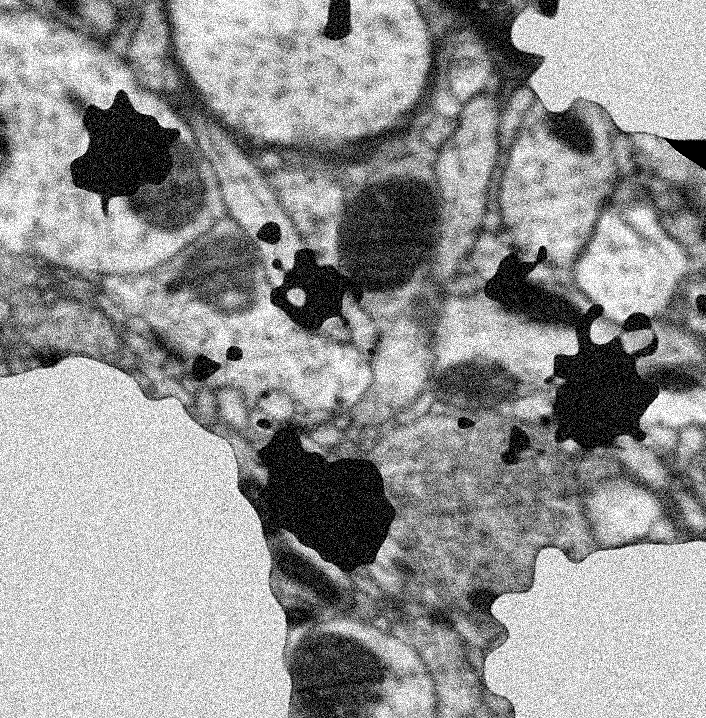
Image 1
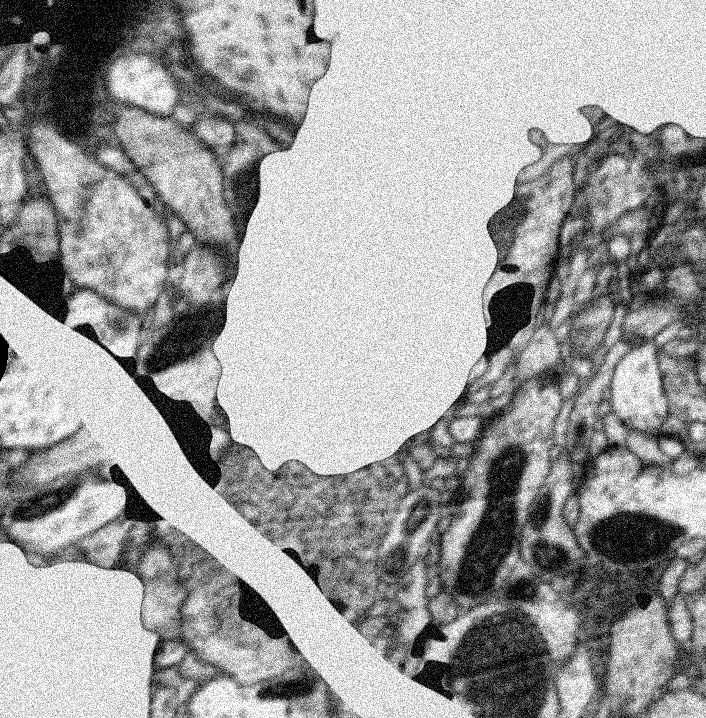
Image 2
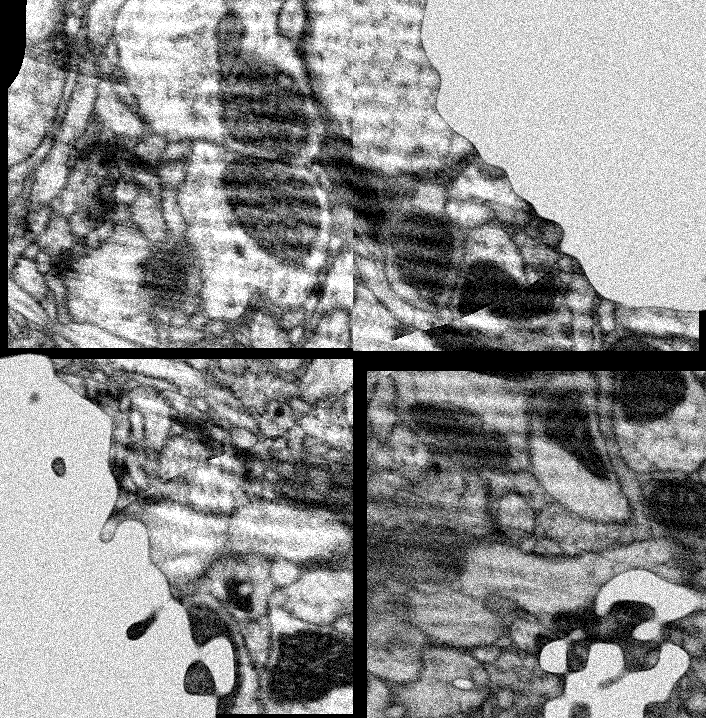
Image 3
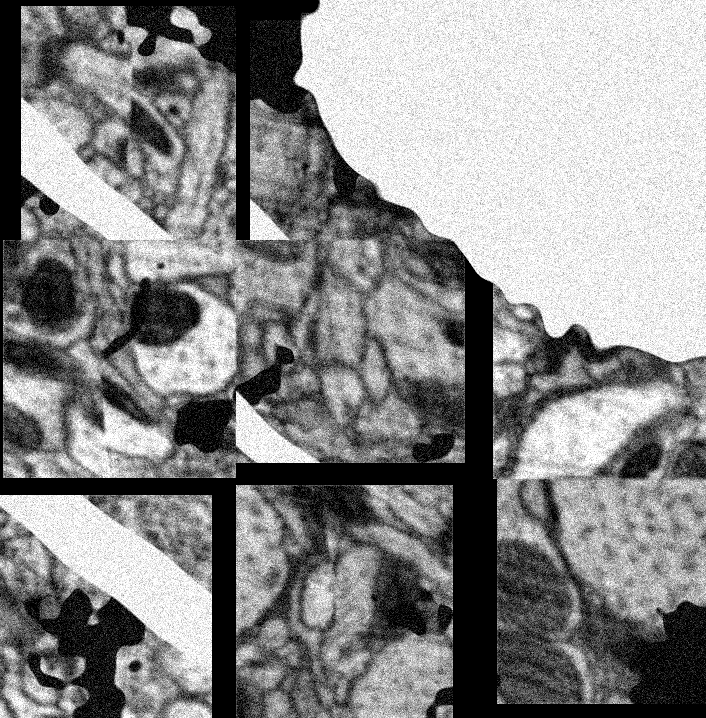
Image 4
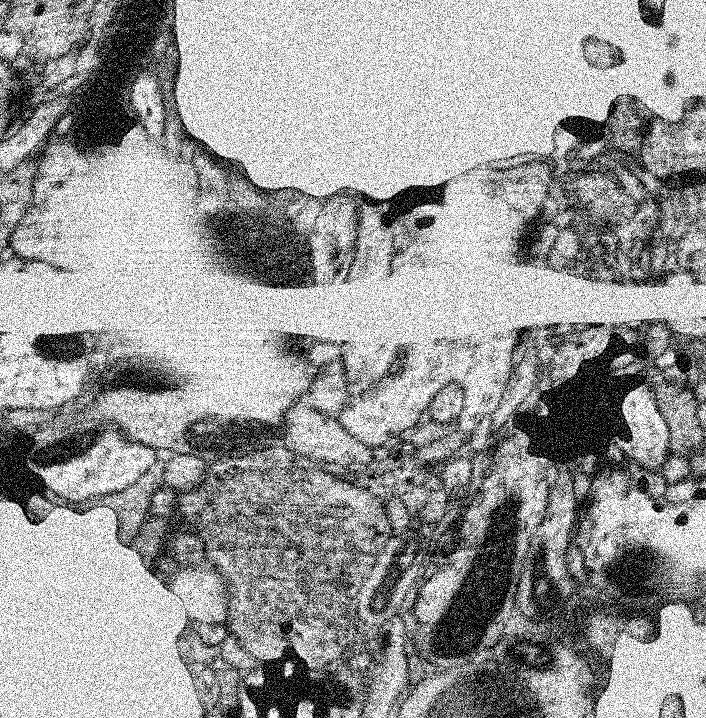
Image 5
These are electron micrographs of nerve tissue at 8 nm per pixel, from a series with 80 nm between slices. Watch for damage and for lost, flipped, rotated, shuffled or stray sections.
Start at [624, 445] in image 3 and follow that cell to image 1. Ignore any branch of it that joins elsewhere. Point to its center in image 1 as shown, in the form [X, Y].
[630, 271]

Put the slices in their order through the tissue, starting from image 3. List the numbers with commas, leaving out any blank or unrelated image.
3, 4, 5, 2, 1

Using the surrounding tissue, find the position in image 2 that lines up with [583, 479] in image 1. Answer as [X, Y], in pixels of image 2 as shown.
[159, 561]

